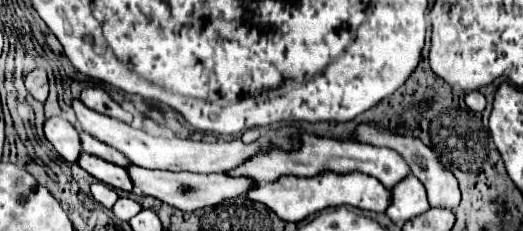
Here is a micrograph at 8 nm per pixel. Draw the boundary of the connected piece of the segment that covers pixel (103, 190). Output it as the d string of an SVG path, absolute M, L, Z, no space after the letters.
M101 182L91 184L91 194L93 194L93 198L95 198L99 204L103 204L105 208L111 208L111 206L115 204L115 200L119 198L113 188L109 188L107 184L101 184Z

